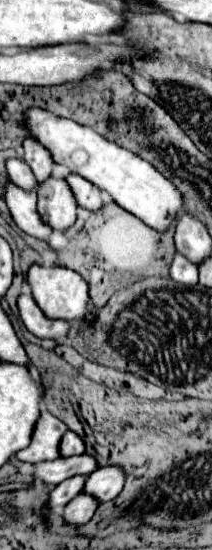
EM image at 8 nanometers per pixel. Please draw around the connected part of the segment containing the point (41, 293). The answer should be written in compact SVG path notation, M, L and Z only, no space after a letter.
M31 266L27 274L27 282L31 286L33 298L39 304L39 308L47 314L47 318L59 318L59 320L87 320L95 322L95 310L87 308L89 304L89 286L87 282L73 270L69 268L41 268L41 266Z

